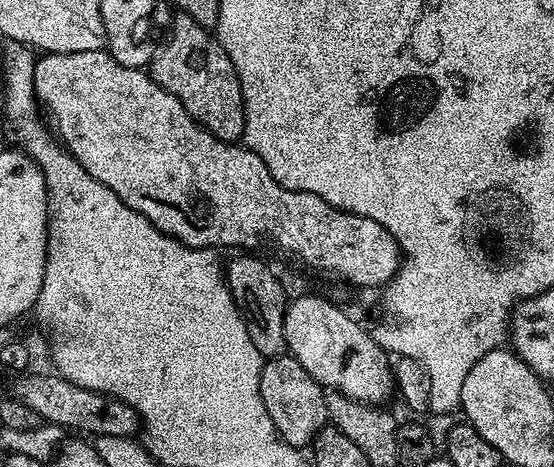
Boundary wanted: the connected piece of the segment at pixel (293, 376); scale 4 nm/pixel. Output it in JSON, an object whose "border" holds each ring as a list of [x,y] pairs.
{"border":[[[273,355],[265,362],[260,378],[260,392],[262,411],[270,413],[270,421],[274,421],[276,432],[292,447],[307,448],[312,438],[328,423],[325,388],[314,381],[314,377],[310,377],[302,365],[298,365],[293,355]]]}

